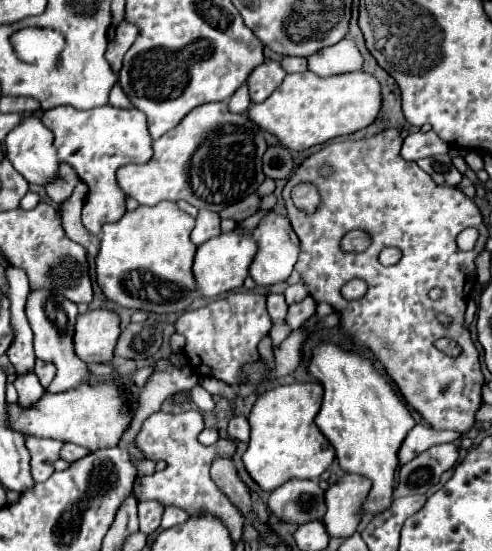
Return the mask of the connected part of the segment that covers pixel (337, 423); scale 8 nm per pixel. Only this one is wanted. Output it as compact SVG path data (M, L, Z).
M323 344L313 352L309 372L323 384L325 398L315 418L319 430L329 438L335 448L339 466L347 474L359 474L371 480L371 490L361 506L359 518L377 514L391 506L395 470L399 468L399 448L415 426L407 406L401 402L393 386L375 372L373 364L353 352Z

